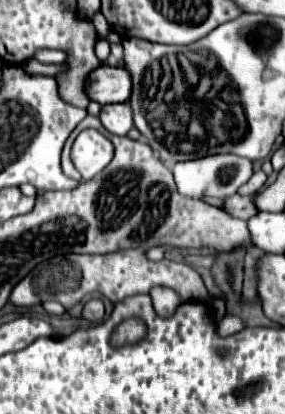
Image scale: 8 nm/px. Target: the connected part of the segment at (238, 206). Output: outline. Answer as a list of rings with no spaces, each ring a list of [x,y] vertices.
[[[231,195],[231,197],[227,197],[227,199],[223,201],[223,209],[225,209],[225,213],[229,213],[231,217],[243,219],[243,221],[251,219],[251,217],[257,213],[257,209],[255,209],[255,205],[253,205],[253,195],[251,195],[251,197]]]

